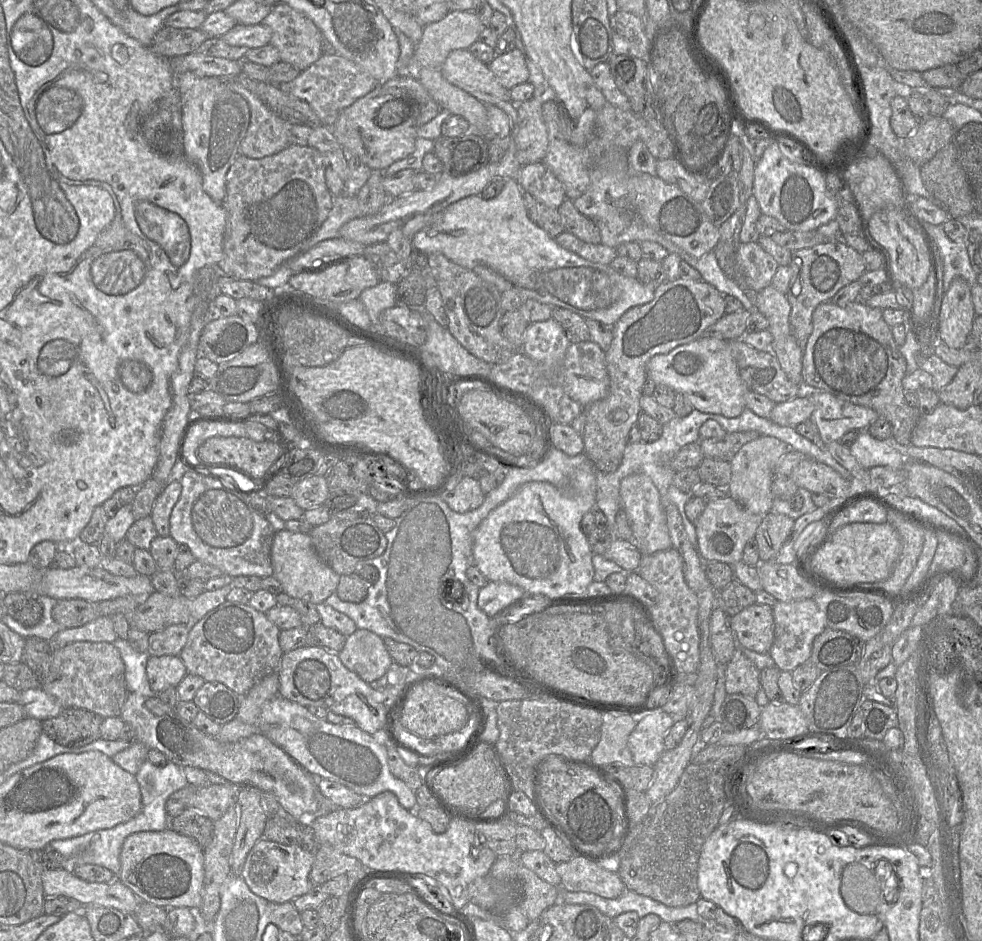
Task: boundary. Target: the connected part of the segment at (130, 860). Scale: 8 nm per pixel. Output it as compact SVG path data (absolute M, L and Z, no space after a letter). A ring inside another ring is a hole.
M168 828L163 831L145 831L129 835L123 842L120 852L120 874L117 880L121 881L127 888L129 888L140 900L140 902L147 902L158 907L165 909L171 908L189 908L190 910L197 911L202 903L201 889L204 880L204 851L193 839L179 834L172 829Z

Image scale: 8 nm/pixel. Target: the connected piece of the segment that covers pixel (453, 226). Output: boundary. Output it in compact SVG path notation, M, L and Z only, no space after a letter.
M511 178L504 179L504 188L496 197L485 200L481 195L470 195L433 215L430 223L414 235L411 241L413 248L426 255L443 254L452 262L472 270L484 281L496 286L501 293L515 289L522 298L522 304L526 299L534 299L551 307L568 309L585 319L594 319L608 326L613 326L632 307L653 300L656 289L654 286L647 286L636 277L619 273L610 265L588 261L577 253L560 247L554 238L529 218L518 182Z

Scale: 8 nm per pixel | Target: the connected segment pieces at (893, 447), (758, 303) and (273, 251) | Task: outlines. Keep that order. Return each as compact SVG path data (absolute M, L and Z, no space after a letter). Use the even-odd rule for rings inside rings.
M867 430L859 431L855 442L850 446L851 454L865 469L875 466L887 466L899 469L905 466L907 458L900 452L900 446L892 437L879 440L872 437Z
M770 284L755 294L753 304L754 309L760 311L768 320L768 330L773 340L792 334L789 322L791 306L785 294Z
M290 144L282 151L261 159L239 155L226 176L226 227L223 257L218 265L221 275L237 280L256 281L271 276L295 256L318 232L333 207L334 196L325 178L325 157L309 146Z

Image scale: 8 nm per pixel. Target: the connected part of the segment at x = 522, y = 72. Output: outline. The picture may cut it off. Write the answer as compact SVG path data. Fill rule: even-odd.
M517 48L504 54L496 54L488 67L507 90L529 80L525 58Z

